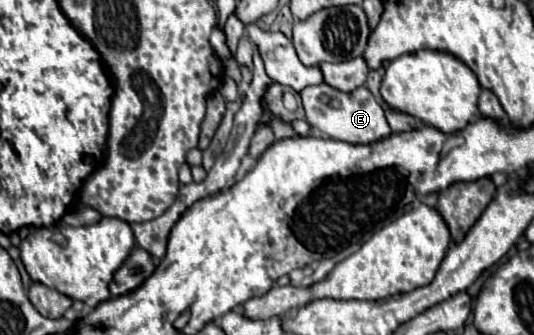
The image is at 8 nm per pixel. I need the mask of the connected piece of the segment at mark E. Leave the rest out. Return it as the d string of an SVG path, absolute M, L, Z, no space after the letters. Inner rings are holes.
M322 82L318 86L304 88L300 92L300 96L304 100L308 124L324 136L344 140L350 144L370 144L370 142L378 142L392 134L380 102L374 98L374 94L366 86L360 86L358 90L346 94L342 90L334 90L332 86L326 86Z

